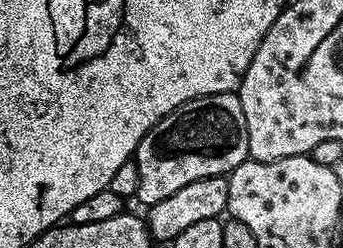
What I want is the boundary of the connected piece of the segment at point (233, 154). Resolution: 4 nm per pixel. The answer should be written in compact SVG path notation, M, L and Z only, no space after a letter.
M218 92L217 94L209 94L208 96L198 96L189 102L185 102L181 106L177 106L177 110L173 110L169 114L165 114L165 118L161 118L161 122L154 124L145 134L145 138L141 138L141 142L135 147L133 159L137 166L137 190L134 194L136 201L140 200L144 206L150 206L161 202L161 198L169 198L169 194L181 190L181 186L189 186L189 182L197 182L201 178L213 178L214 176L227 176L237 166L241 166L241 162L248 160L247 151L249 150L249 130L245 130L245 113L241 110L241 102L235 92Z

